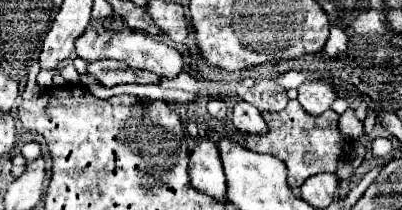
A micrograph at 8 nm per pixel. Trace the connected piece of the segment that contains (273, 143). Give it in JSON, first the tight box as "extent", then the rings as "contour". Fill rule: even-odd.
{"extent":[246,99,352,187],"contour":[[[298,99],[288,101],[284,111],[278,113],[264,113],[264,119],[270,127],[270,133],[264,137],[248,135],[246,147],[256,153],[268,153],[282,159],[288,167],[288,185],[300,187],[304,179],[316,173],[336,173],[340,161],[348,161],[352,153],[352,143],[340,133],[338,129],[338,113],[328,109],[318,117],[308,115]]]}

